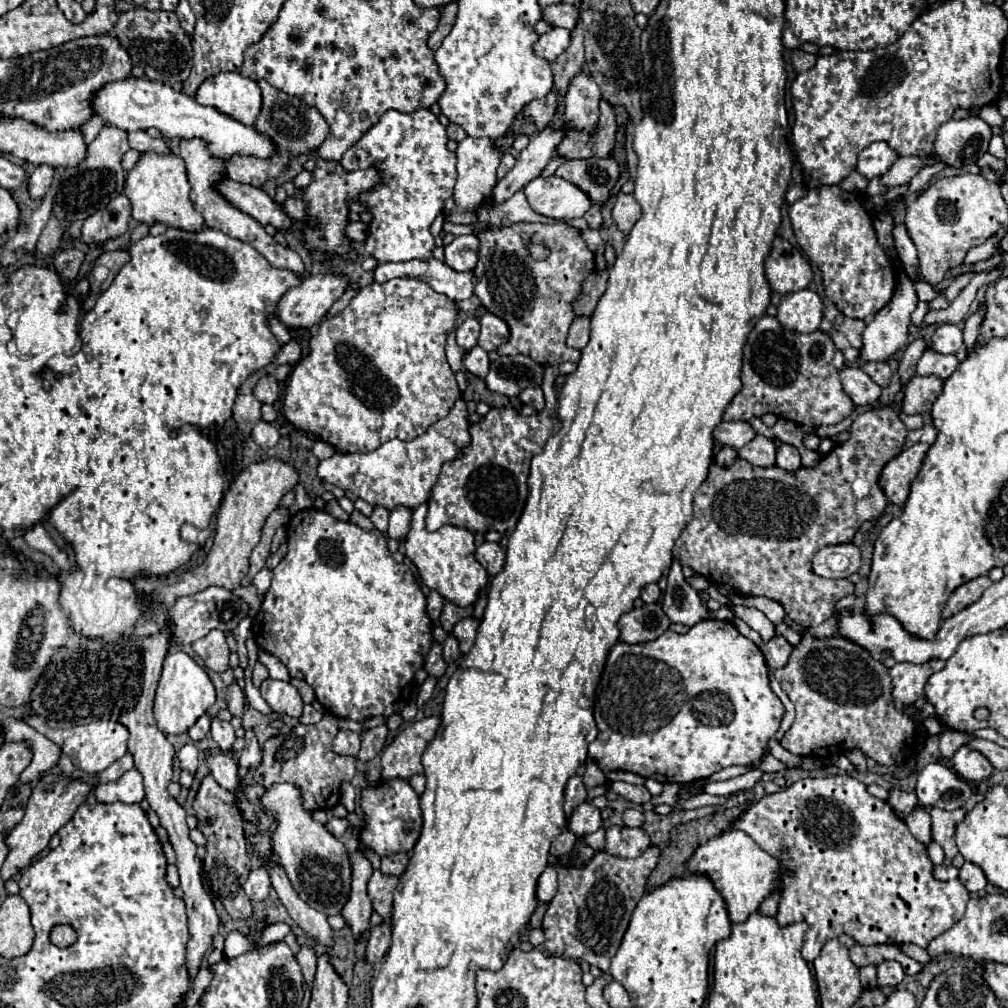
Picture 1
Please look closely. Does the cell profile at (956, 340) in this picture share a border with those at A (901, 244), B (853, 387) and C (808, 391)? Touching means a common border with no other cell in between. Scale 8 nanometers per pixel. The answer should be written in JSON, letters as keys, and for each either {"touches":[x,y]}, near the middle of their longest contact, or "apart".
{"A":"apart","B":"apart","C":"apart"}

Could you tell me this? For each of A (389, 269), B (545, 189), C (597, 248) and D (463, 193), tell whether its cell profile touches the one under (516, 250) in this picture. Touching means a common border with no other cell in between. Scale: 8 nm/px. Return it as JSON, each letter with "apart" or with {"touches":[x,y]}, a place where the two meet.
{"A":{"touches":[472,282]},"B":{"touches":[562,220]},"C":{"touches":[586,243]},"D":"apart"}

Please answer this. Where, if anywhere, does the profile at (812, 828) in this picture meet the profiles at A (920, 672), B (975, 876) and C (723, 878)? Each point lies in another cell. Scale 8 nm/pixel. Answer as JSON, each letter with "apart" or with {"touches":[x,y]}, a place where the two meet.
{"A":"apart","B":{"touches":[964,885]},"C":{"touches":[771,853]}}

